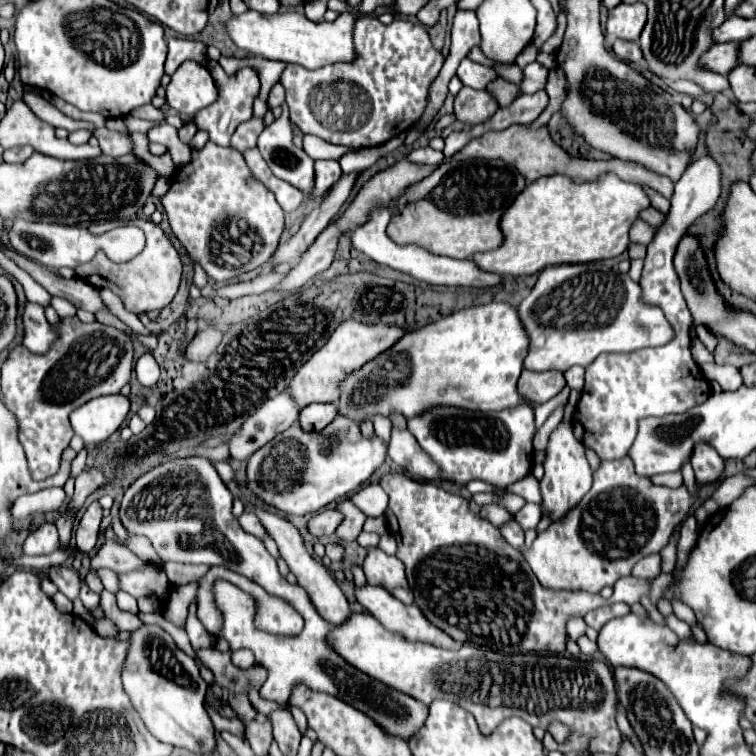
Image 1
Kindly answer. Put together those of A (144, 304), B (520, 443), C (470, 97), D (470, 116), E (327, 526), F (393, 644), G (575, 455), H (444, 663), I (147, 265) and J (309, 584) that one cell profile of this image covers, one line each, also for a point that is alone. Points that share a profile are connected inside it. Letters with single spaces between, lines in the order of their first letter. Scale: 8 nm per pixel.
A I
B
C D
E
F H
G
J

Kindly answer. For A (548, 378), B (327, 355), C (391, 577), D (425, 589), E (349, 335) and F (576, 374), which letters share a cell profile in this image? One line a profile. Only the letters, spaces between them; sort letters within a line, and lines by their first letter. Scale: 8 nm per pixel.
A
B E
C
D
F

